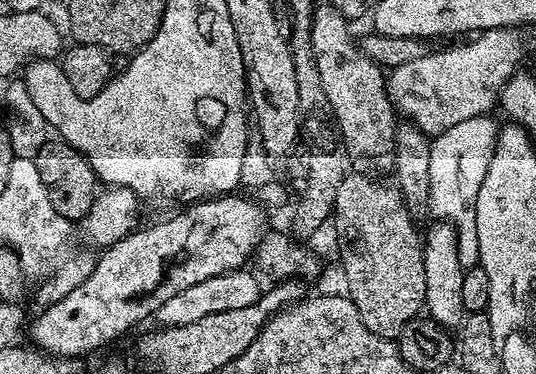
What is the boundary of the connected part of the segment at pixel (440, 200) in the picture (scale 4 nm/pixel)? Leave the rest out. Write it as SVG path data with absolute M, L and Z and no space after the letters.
M484 116L473 120L461 120L445 132L434 135L429 152L429 196L430 213L436 219L454 224L460 231L459 259L464 267L470 268L479 261L477 236L470 231L475 217L475 201L481 192L482 181L489 172L490 161L495 151L495 138L499 135L499 126L494 117Z

